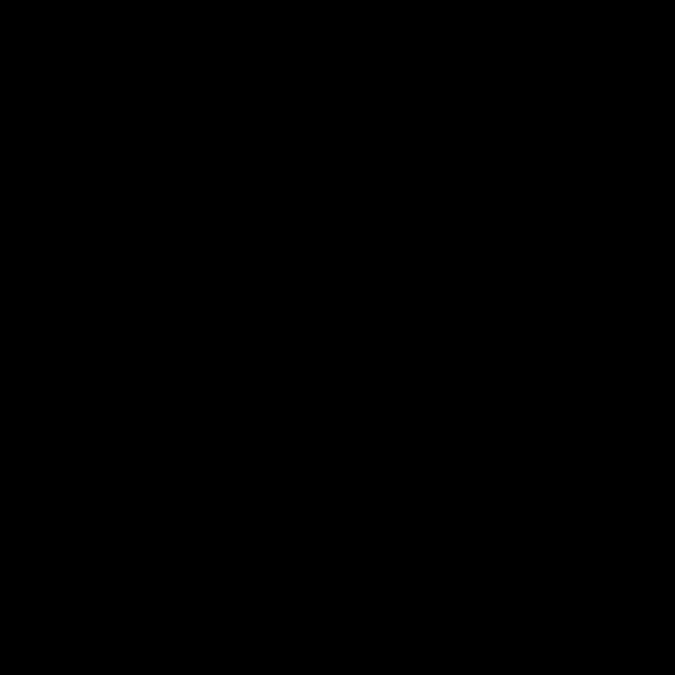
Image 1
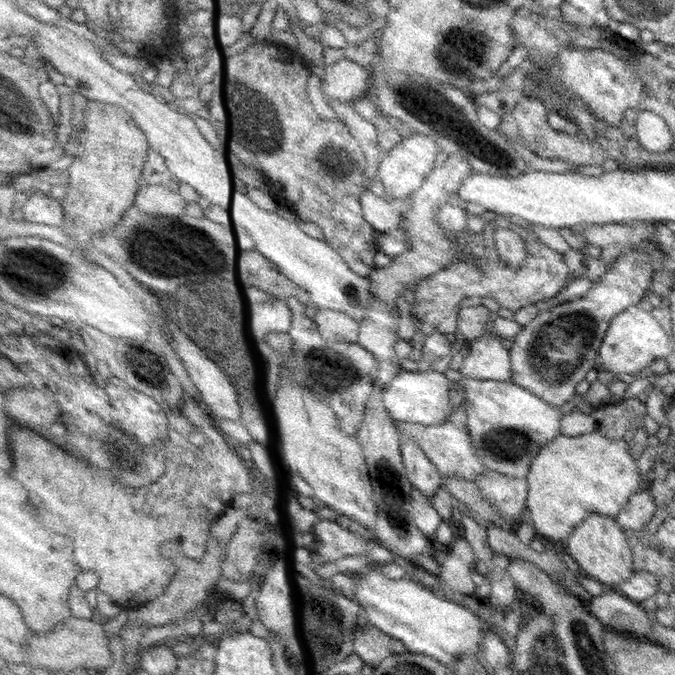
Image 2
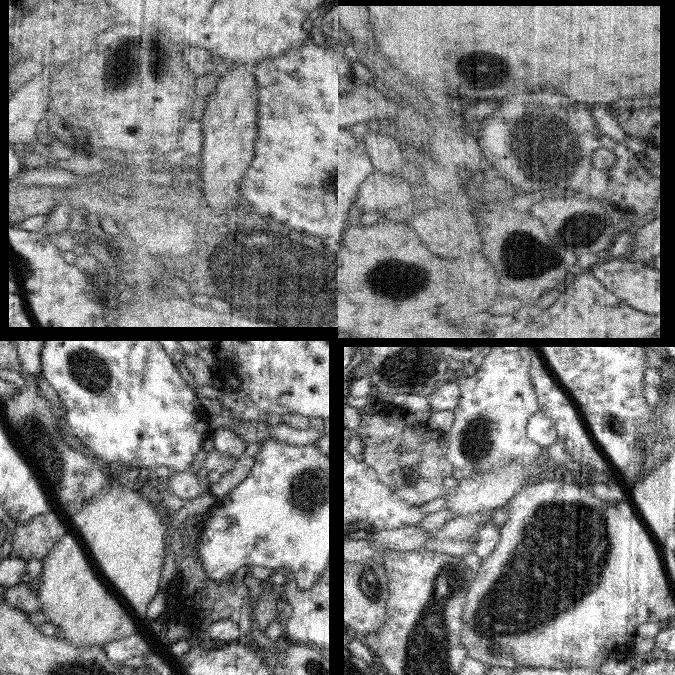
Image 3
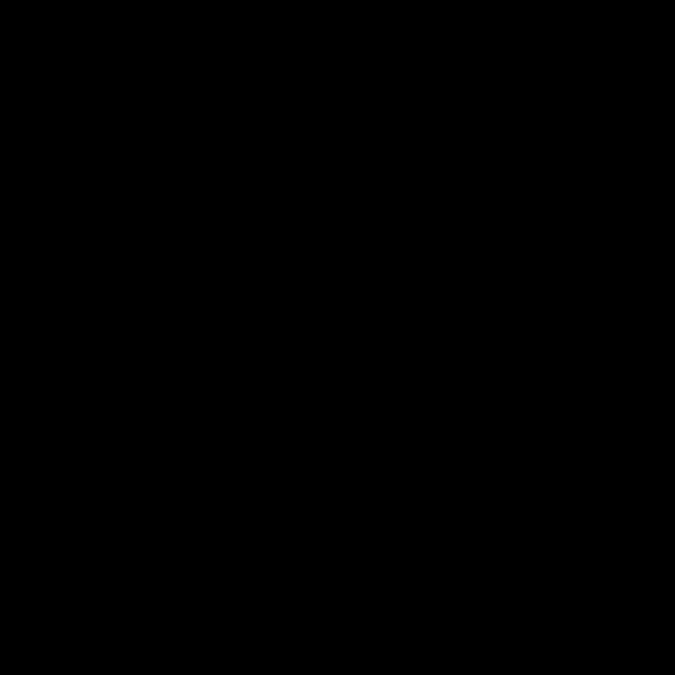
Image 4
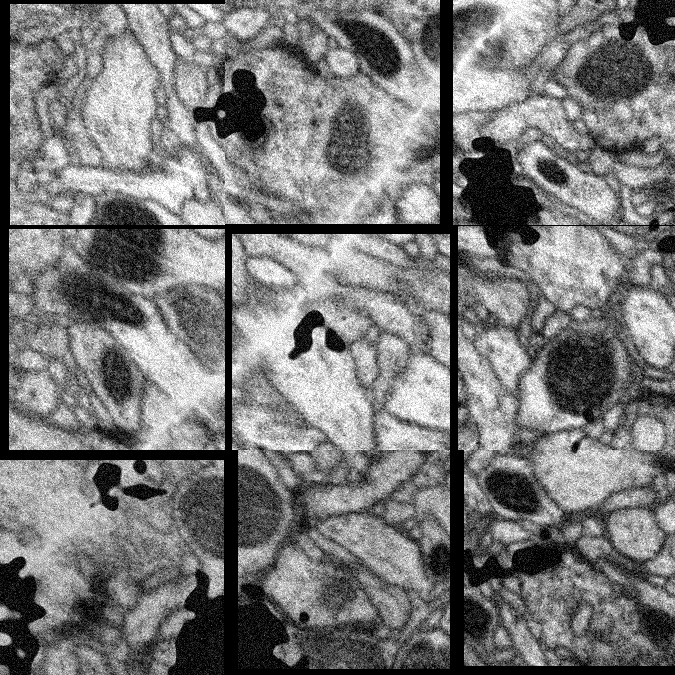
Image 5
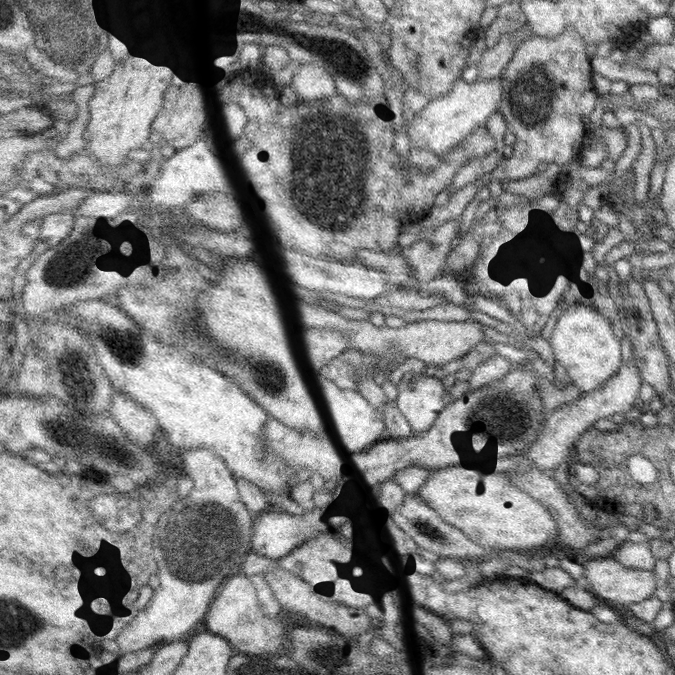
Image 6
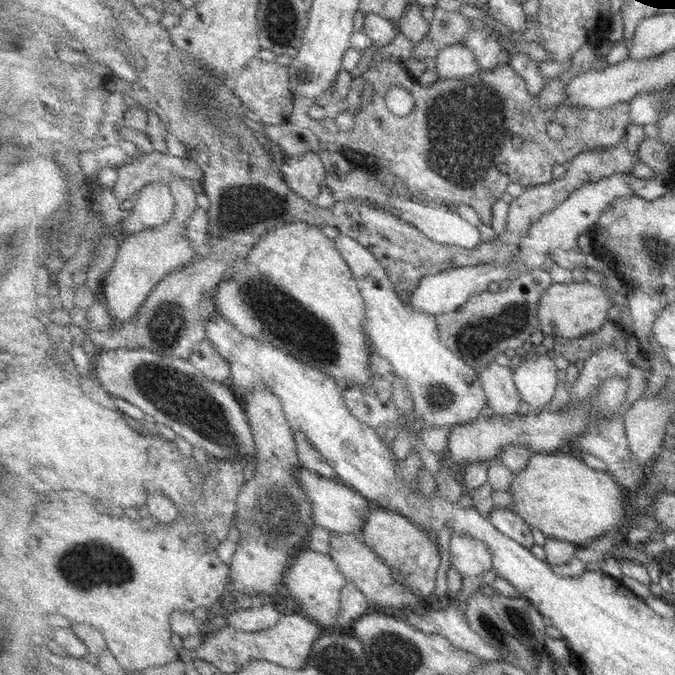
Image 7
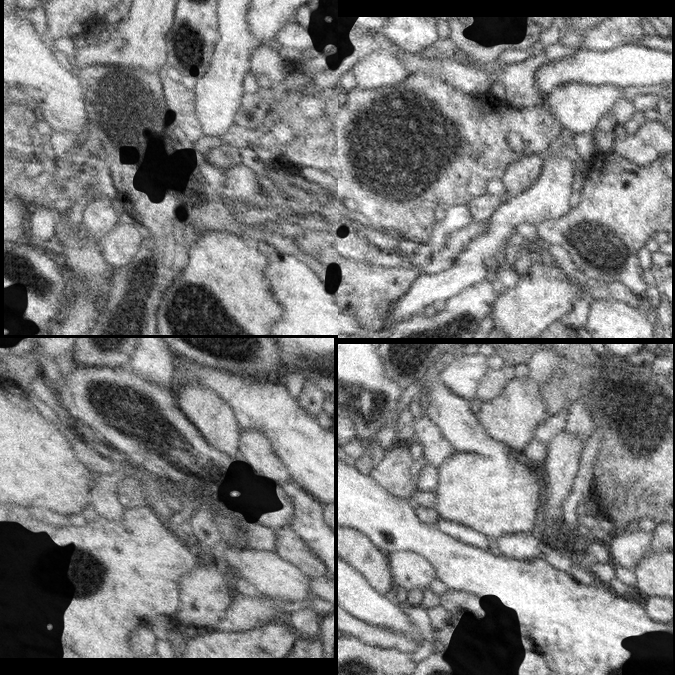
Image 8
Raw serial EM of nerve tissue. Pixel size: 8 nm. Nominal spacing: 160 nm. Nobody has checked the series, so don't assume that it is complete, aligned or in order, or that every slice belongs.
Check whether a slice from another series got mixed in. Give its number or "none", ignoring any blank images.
3

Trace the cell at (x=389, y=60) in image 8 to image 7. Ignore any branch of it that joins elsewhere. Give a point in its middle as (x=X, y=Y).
(x=456, y=61)

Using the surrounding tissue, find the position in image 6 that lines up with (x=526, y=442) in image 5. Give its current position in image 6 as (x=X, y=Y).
(x=447, y=471)

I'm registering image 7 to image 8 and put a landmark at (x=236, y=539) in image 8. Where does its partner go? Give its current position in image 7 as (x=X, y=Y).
(x=276, y=529)

